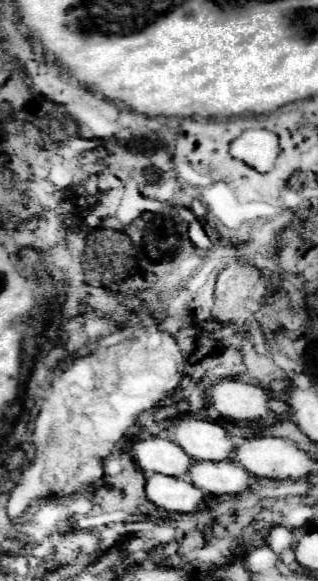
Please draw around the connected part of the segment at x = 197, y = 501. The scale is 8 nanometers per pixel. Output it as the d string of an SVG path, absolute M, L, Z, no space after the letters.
M164 474L148 476L146 496L150 502L170 512L196 512L208 500L208 496L188 480Z

